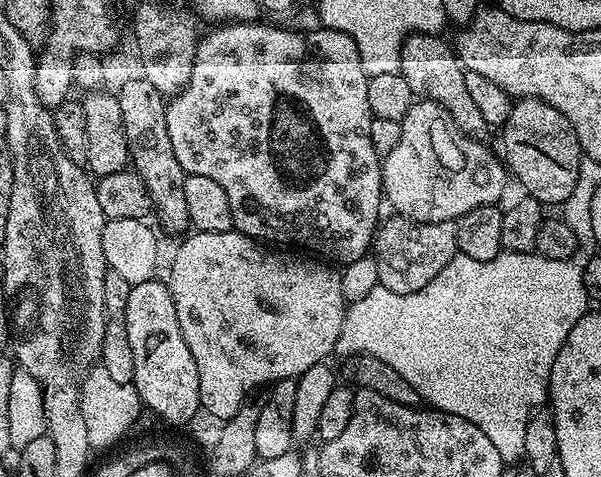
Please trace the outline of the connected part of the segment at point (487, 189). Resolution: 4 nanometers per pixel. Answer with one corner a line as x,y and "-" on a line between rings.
418,99
407,110
401,119
401,133
395,150
383,158
381,165
381,186
384,199
393,207
392,211
398,216
406,216
415,222
443,222
444,220
457,221
460,216
467,214
467,210
475,210
475,206
497,204
500,201
501,191
505,188
506,167
495,157
488,147
488,143
473,140
439,106
434,100

